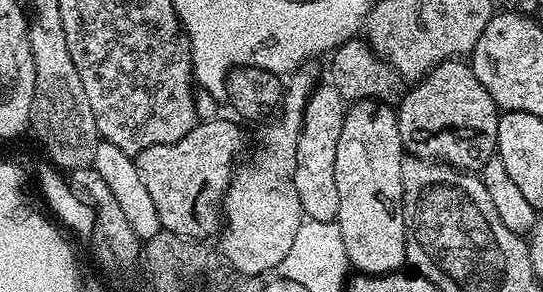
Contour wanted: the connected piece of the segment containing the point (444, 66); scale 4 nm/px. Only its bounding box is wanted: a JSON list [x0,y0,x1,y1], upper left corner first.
[398,60,501,172]

